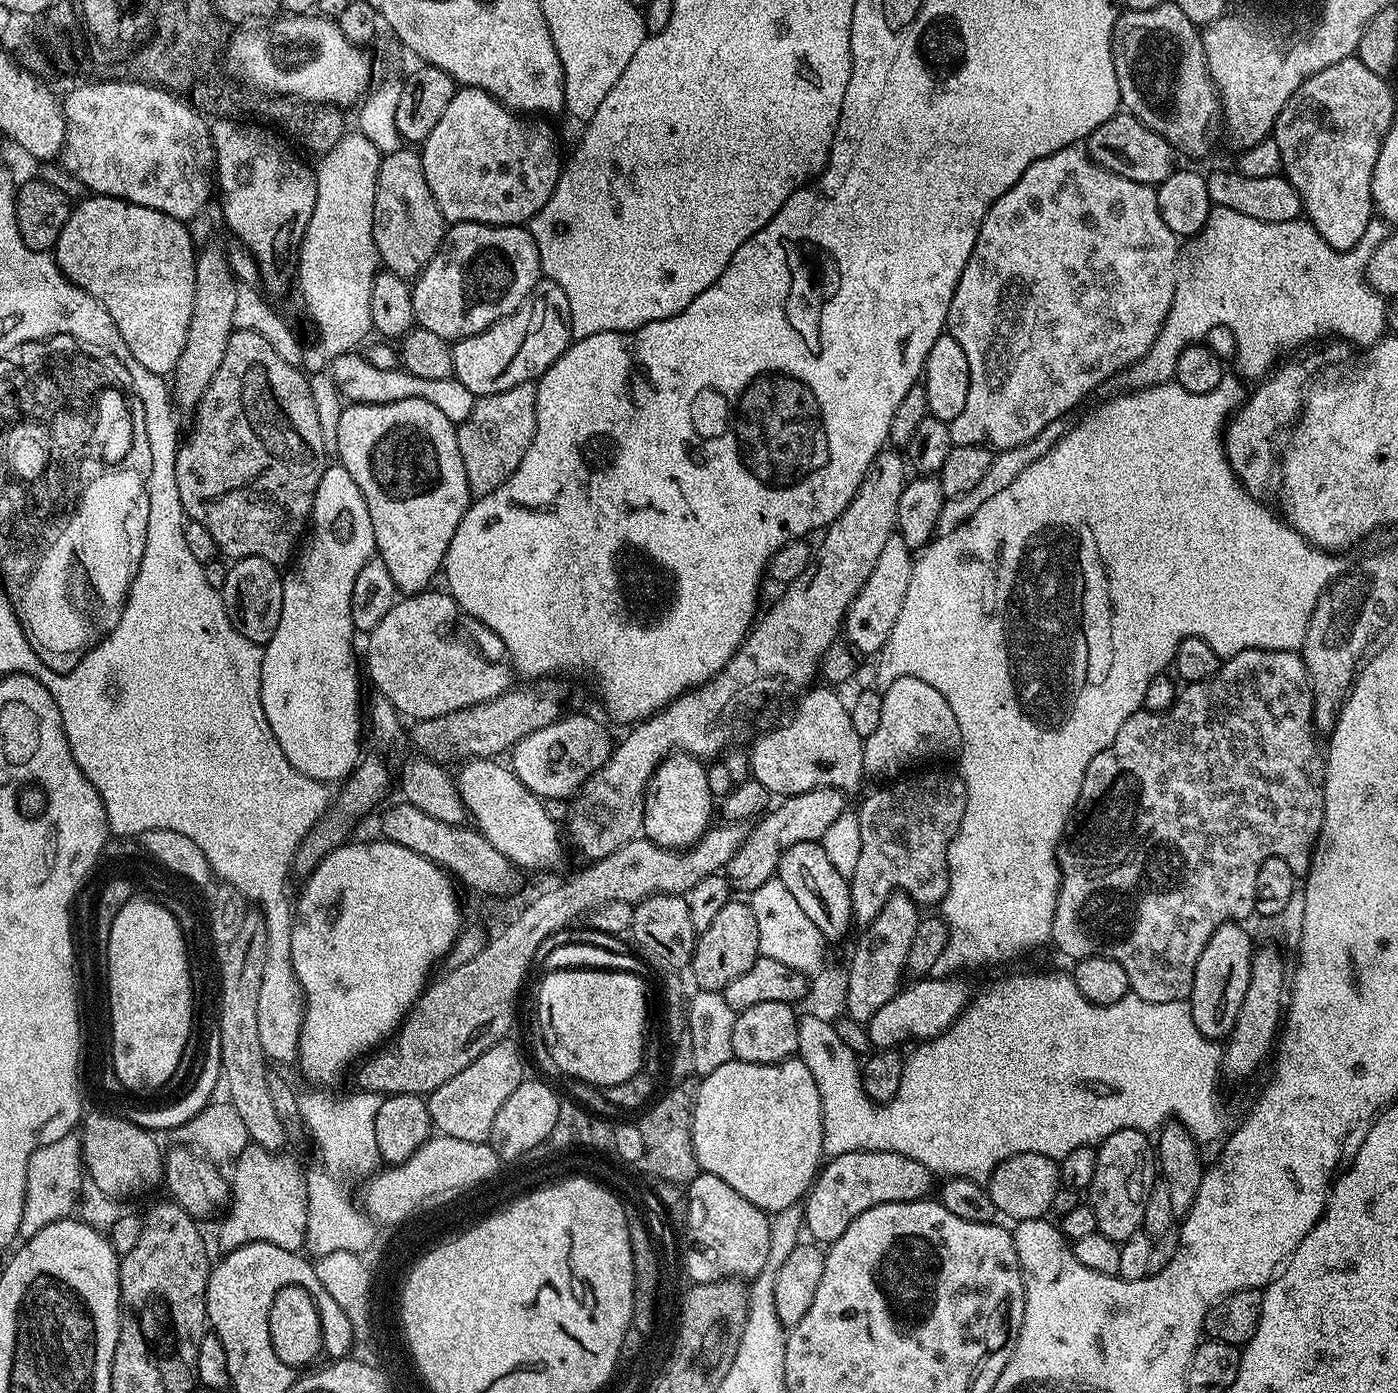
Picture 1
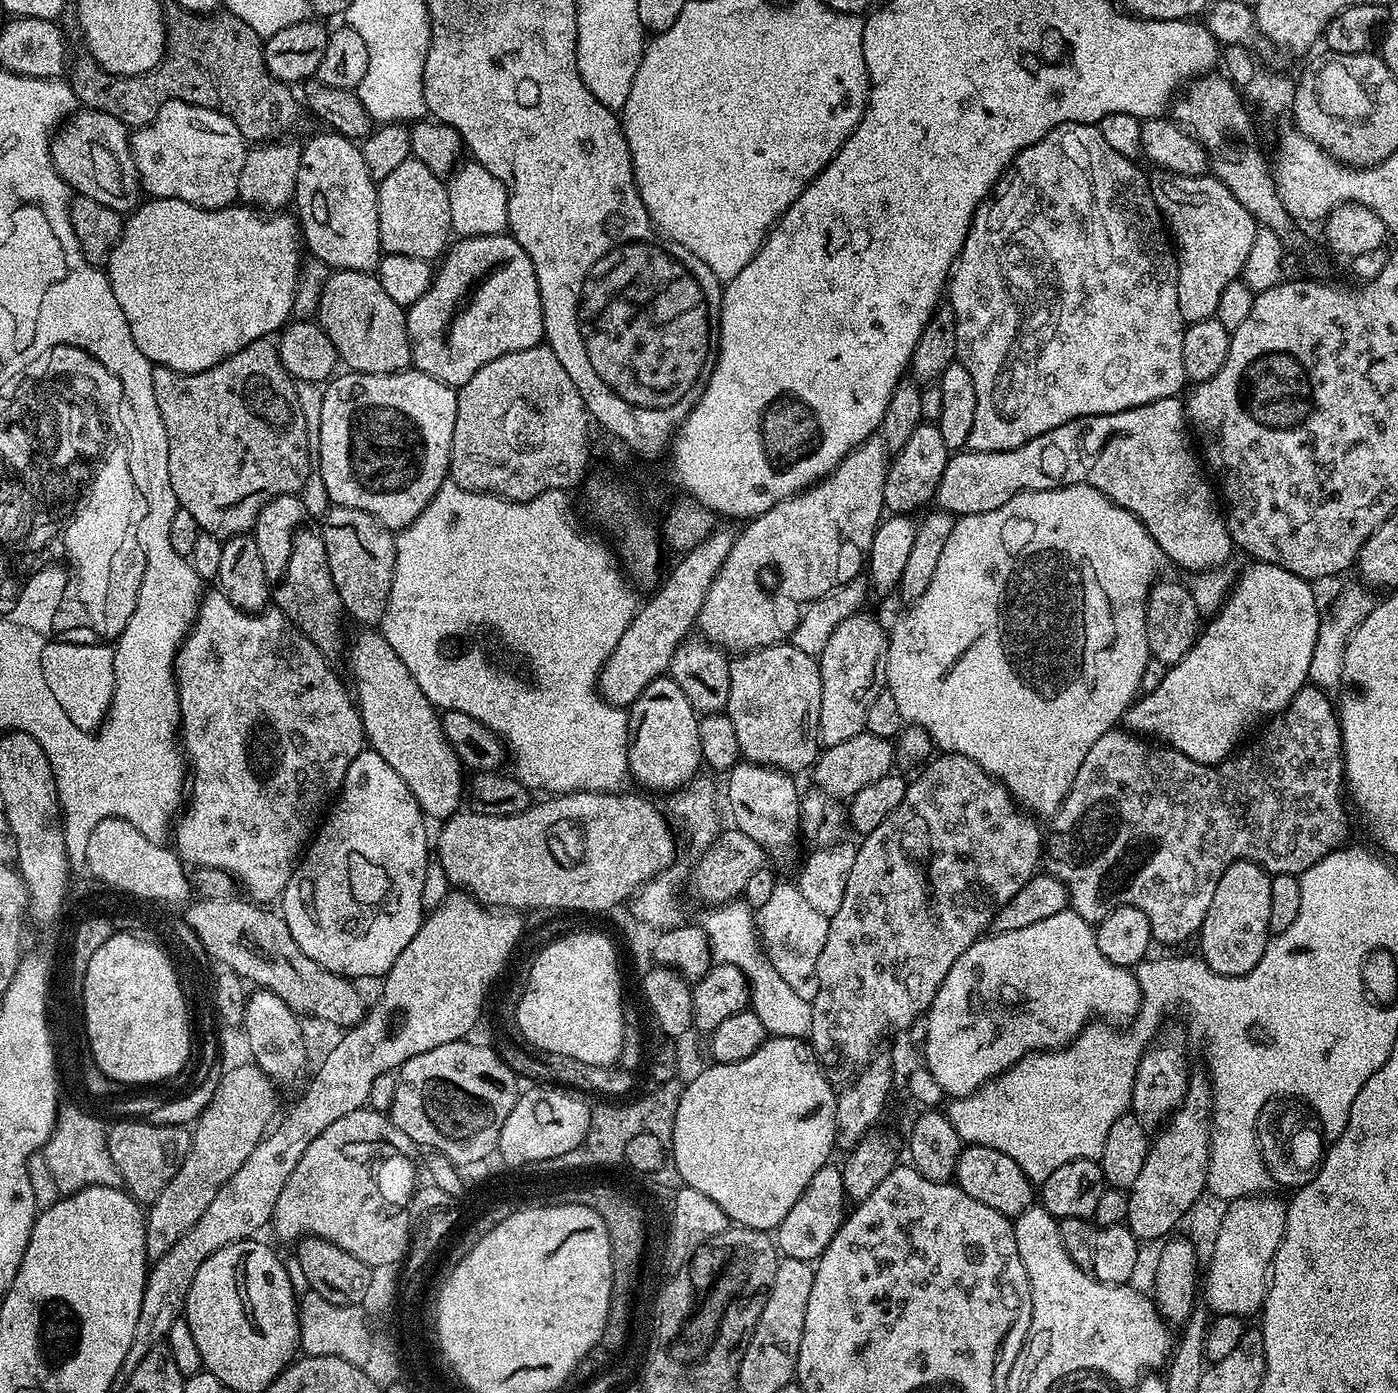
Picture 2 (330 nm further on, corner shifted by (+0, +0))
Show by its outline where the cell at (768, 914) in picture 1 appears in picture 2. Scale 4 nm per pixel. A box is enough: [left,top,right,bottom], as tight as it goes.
[754,882,829,1001]

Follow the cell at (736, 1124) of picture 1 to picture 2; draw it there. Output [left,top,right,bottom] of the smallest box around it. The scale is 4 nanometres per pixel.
[673,1036,837,1230]

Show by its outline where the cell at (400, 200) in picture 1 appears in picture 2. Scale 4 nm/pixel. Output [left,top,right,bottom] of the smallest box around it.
[376,158,453,261]

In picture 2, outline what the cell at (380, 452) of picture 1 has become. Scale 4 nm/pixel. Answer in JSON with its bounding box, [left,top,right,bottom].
[318,370,457,530]

